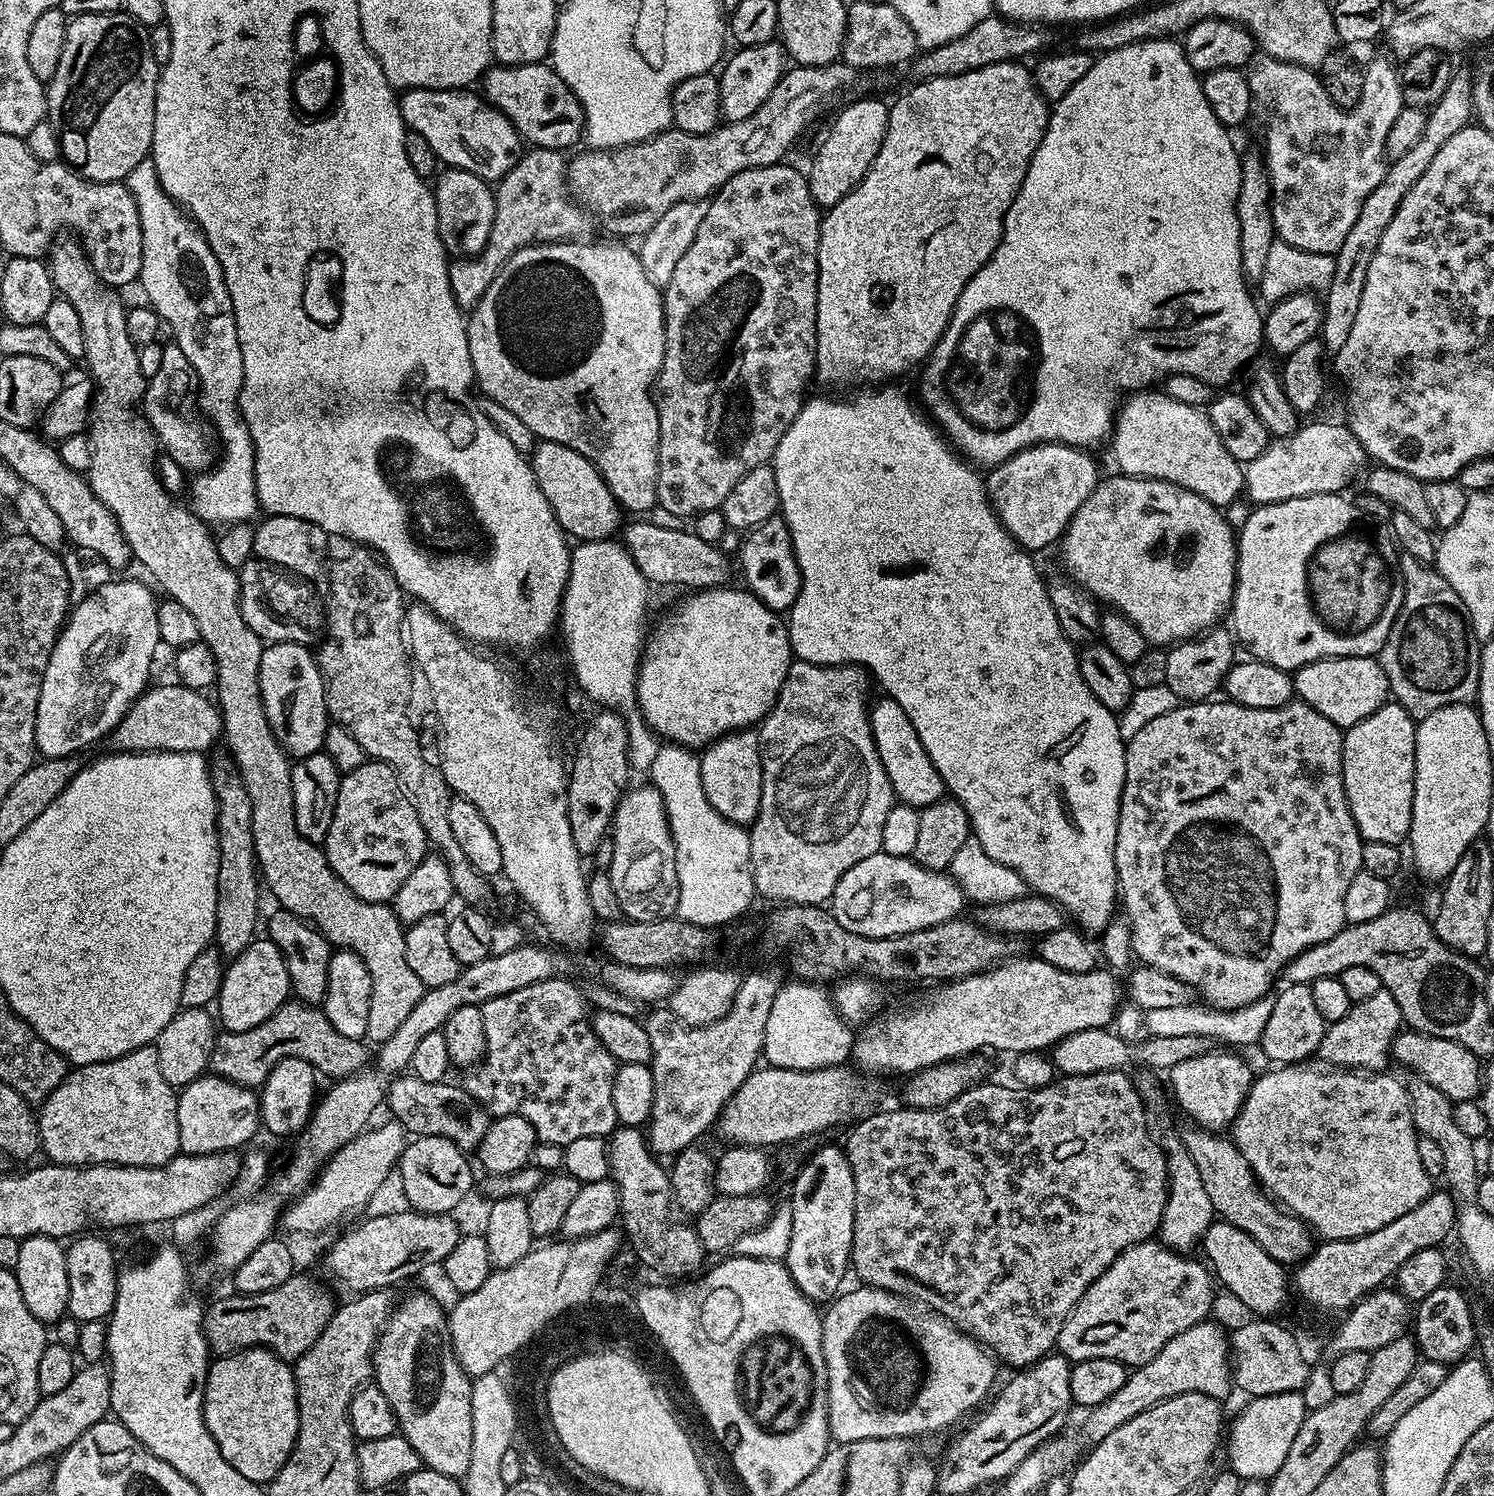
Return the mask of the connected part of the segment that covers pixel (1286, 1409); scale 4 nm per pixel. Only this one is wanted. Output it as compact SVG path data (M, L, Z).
M1300 1392L1276 1393L1258 1396L1247 1401L1249 1404L1236 1416L1232 1429L1226 1432L1228 1460L1231 1471L1245 1480L1263 1480L1276 1475L1276 1471L1286 1462L1290 1445L1298 1438L1306 1415L1304 1397Z

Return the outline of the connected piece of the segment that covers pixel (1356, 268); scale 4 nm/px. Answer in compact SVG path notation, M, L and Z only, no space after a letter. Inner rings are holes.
M1457 71L1453 75L1452 81L1448 84L1440 101L1431 105L1428 125L1422 138L1418 138L1418 142L1414 142L1414 146L1406 154L1402 154L1402 158L1389 163L1388 173L1384 175L1384 180L1370 194L1370 198L1366 198L1366 202L1362 204L1362 210L1358 212L1357 221L1354 222L1354 226L1350 226L1350 234L1346 234L1346 242L1342 242L1342 246L1334 253L1334 278L1330 278L1330 286L1326 289L1324 296L1326 300L1322 302L1324 323L1320 325L1318 333L1319 339L1324 341L1325 353L1340 352L1342 346L1346 346L1346 338L1350 338L1350 330L1354 327L1354 318L1358 315L1358 306L1362 303L1362 290L1366 290L1366 270L1370 270L1370 262L1378 250L1378 242L1382 242L1382 234L1386 234L1386 226L1390 226L1390 218L1394 218L1394 214L1398 214L1398 206L1402 206L1402 198L1406 198L1406 194L1410 194L1414 182L1418 182L1418 178L1422 178L1422 174L1426 174L1430 162L1434 162L1434 154L1438 154L1438 150L1442 150L1442 146L1446 146L1446 141L1449 138L1454 138L1454 134L1458 134L1458 130L1469 127L1474 116L1472 107L1473 83L1473 77L1467 76L1464 72Z

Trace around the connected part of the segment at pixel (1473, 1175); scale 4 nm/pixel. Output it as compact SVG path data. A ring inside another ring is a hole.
M1413 1079L1413 1084L1407 1085L1408 1096L1412 1099L1412 1121L1416 1127L1417 1133L1426 1138L1434 1138L1438 1142L1438 1150L1442 1150L1444 1159L1443 1179L1448 1179L1447 1187L1453 1193L1471 1197L1476 1190L1476 1181L1478 1171L1478 1156L1476 1160L1476 1147L1472 1139L1466 1134L1462 1134L1462 1129L1458 1122L1454 1122L1454 1110L1452 1109L1453 1101L1449 1100L1442 1090L1430 1086L1422 1079Z

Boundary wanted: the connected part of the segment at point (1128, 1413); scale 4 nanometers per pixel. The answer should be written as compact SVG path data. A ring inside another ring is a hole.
M1212 1323L1190 1326L1190 1330L1170 1338L1170 1342L1166 1342L1166 1346L1162 1346L1162 1350L1158 1350L1158 1354L1154 1354L1150 1362L1133 1367L1126 1382L1122 1382L1122 1390L1118 1390L1118 1394L1110 1394L1106 1402L1085 1415L1088 1417L1084 1420L1080 1436L1088 1446L1102 1442L1106 1434L1118 1430L1122 1422L1128 1422L1130 1418L1142 1414L1142 1410L1178 1394L1197 1392L1223 1401L1228 1386L1230 1388L1230 1340L1226 1334L1224 1337L1224 1332L1218 1325Z

